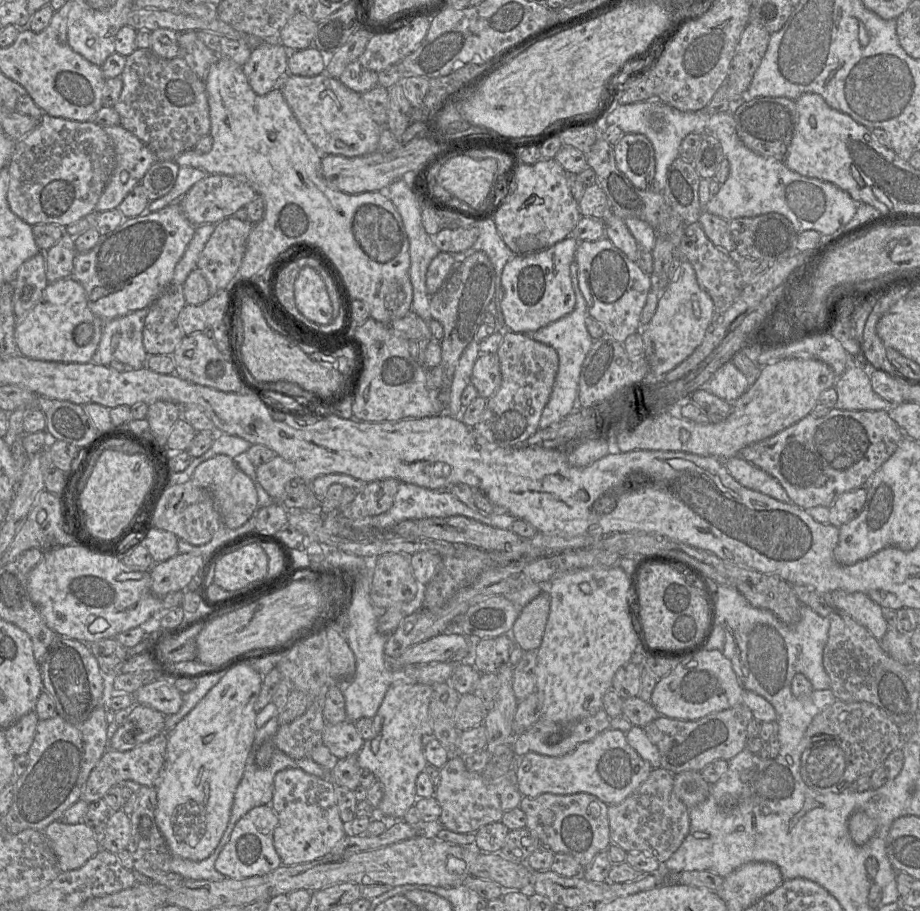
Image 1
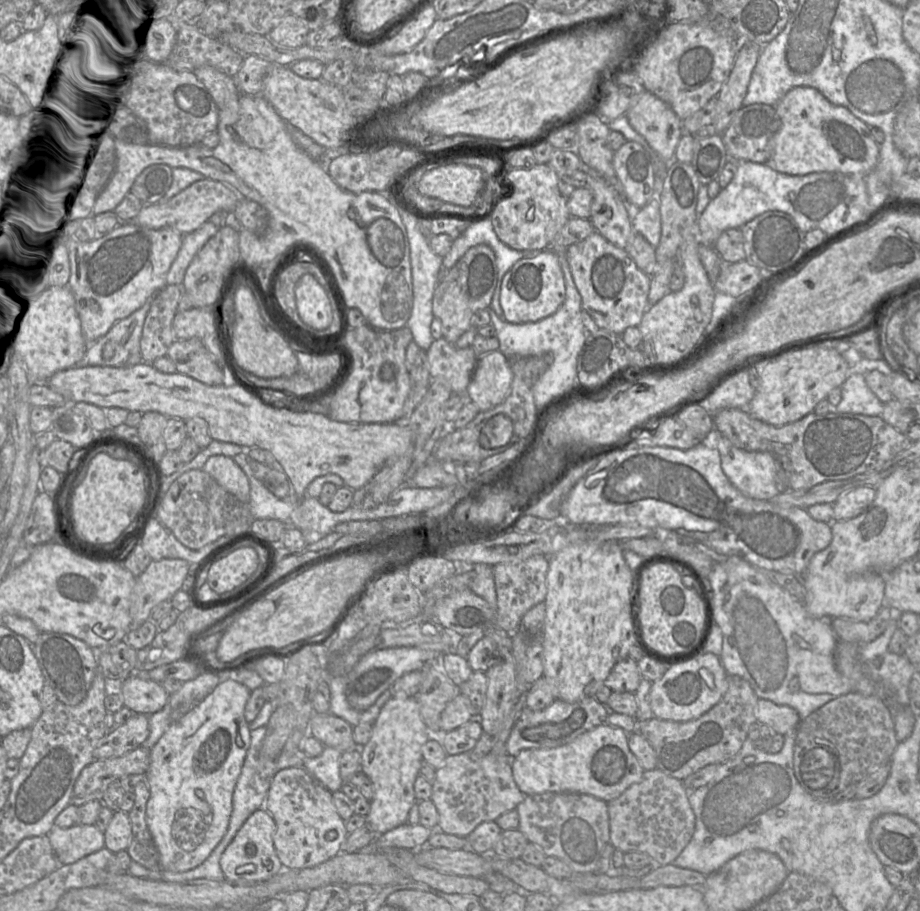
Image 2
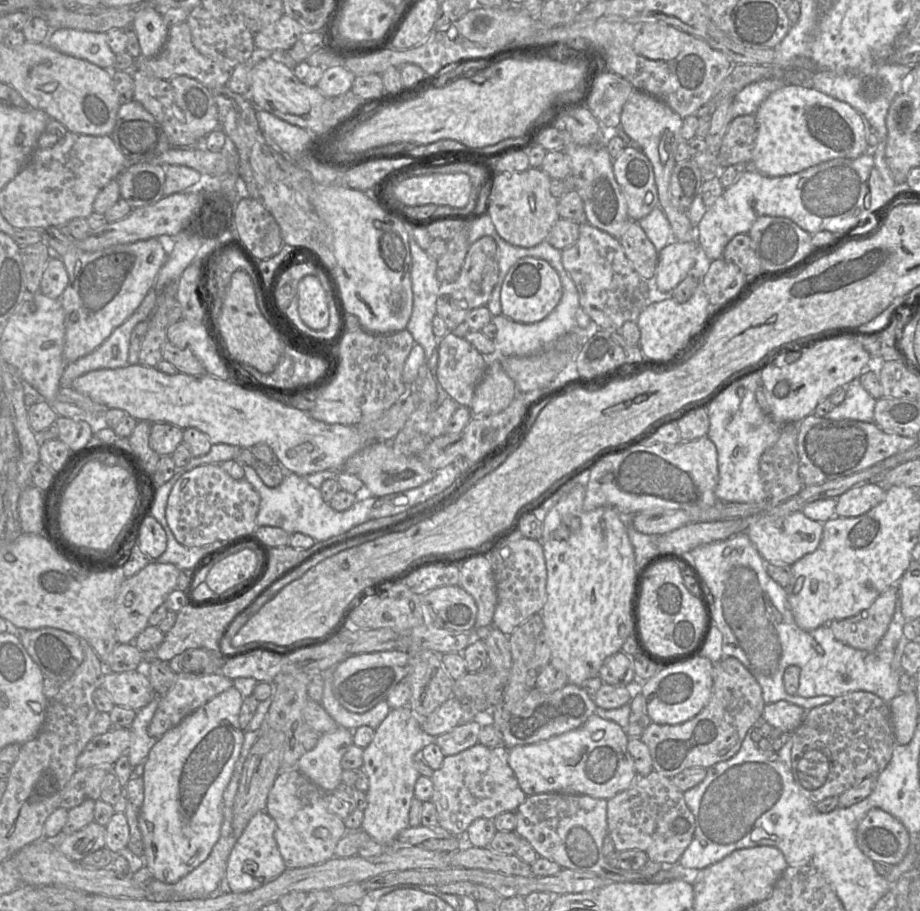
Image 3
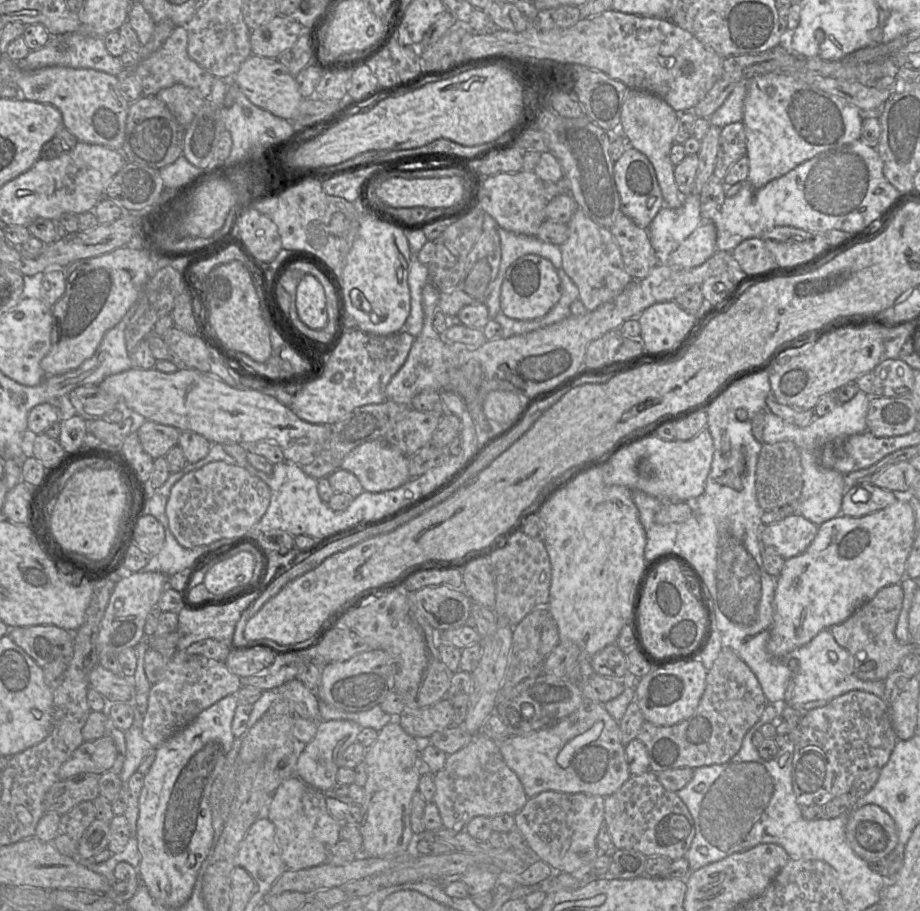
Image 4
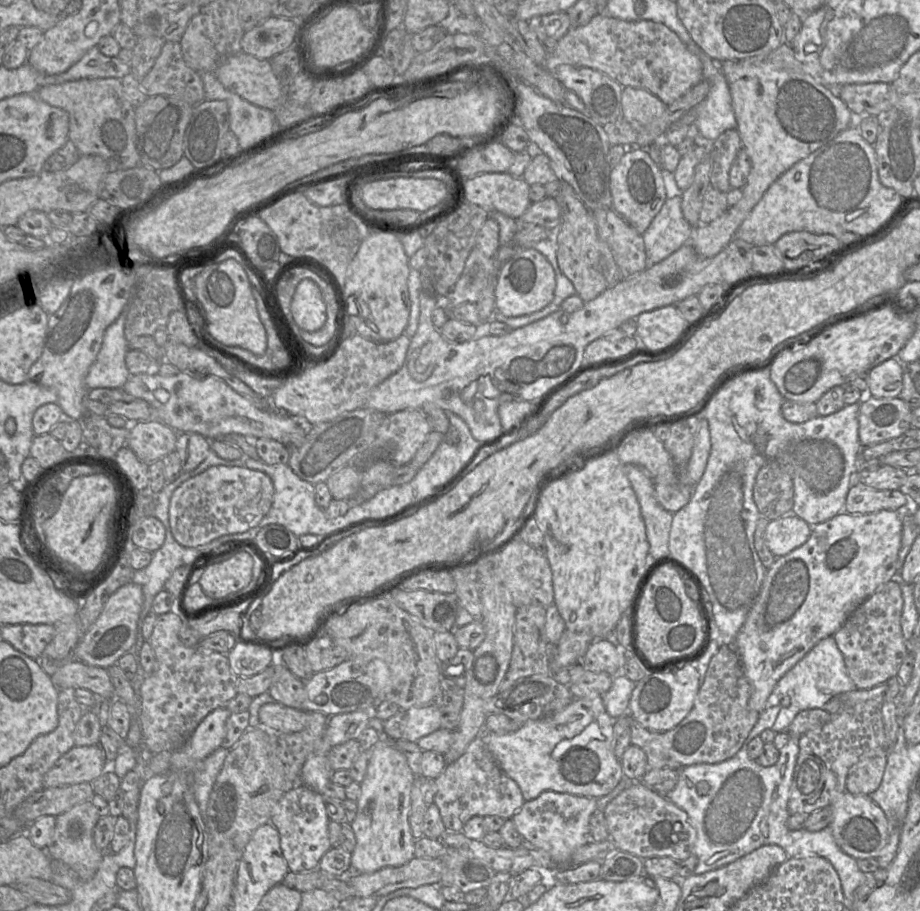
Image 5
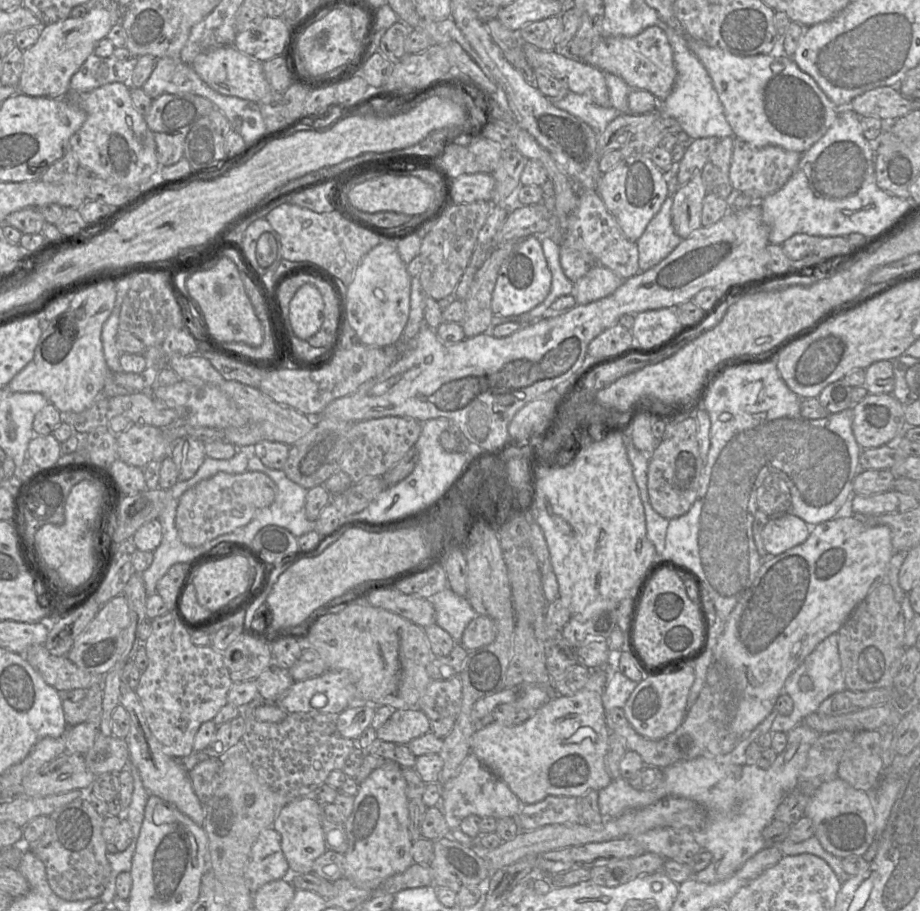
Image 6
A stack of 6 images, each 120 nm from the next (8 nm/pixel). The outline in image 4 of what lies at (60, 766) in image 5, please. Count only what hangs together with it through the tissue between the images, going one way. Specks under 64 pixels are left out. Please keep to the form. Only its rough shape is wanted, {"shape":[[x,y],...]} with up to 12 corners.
{"shape":[[107,735],[84,741],[60,767],[59,780],[111,770],[116,745]]}

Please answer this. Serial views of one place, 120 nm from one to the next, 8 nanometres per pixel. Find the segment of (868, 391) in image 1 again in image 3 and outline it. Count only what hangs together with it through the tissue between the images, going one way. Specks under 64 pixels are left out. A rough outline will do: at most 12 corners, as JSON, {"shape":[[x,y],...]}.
{"shape":[[859,378],[825,417],[874,422],[876,401]]}

